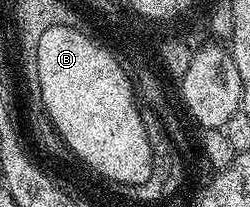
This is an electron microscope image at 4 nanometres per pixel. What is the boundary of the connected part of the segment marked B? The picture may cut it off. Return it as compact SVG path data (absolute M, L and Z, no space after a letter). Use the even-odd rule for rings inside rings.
M50 28L40 39L38 71L45 115L75 157L114 182L137 185L148 181L152 149L141 120L140 103L114 51L75 28Z

